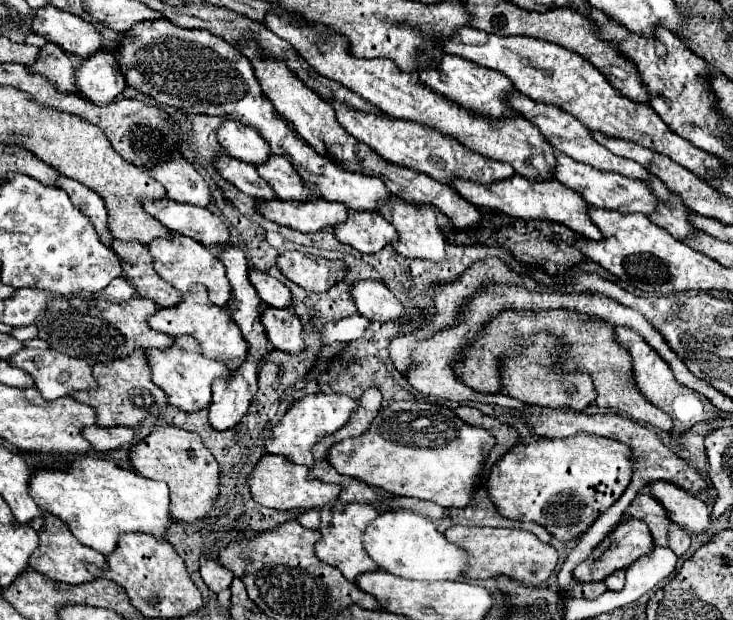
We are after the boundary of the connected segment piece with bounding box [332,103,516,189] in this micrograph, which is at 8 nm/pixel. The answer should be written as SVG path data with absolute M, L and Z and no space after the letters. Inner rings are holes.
M332 103L336 109L338 123L358 141L366 143L372 151L376 151L380 157L386 161L400 165L400 167L410 167L414 171L426 173L428 177L446 183L454 189L454 181L476 181L484 185L492 185L496 181L504 181L516 175L512 165L492 161L488 157L480 157L478 153L472 153L464 149L458 141L452 137L442 137L434 129L428 129L424 125L412 123L412 121L400 121L400 119L390 119L390 117L378 117L372 113L358 113L346 105Z

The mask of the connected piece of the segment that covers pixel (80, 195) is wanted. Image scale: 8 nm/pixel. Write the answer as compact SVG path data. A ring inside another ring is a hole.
M60 177L58 185L70 195L70 201L80 207L84 213L88 213L88 217L92 219L96 231L100 233L100 239L104 241L104 245L112 247L112 231L108 229L108 211L106 211L106 205L102 201L102 197L98 197L92 189L80 185L78 181L74 179L68 179L68 177Z

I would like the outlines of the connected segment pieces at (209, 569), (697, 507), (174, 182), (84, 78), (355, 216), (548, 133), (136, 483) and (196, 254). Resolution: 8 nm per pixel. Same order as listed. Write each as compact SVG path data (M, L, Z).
M208 559L200 565L200 575L202 575L204 583L216 593L220 593L224 587L230 587L230 583L234 579L234 573L230 569L224 569L220 563L216 563L212 559Z
M654 481L650 487L652 495L666 507L676 525L686 527L692 533L712 531L712 521L708 517L710 511L704 501L668 481Z
M184 157L168 159L166 163L156 165L150 173L166 187L168 197L178 203L208 207L212 201L208 183L204 181L204 177L200 177L196 165L186 161Z
M100 51L88 57L76 71L76 87L90 101L110 103L124 91L126 77L120 73L116 57L108 51Z
M348 211L348 221L334 229L338 241L348 243L360 253L378 253L398 241L396 229L380 217L380 213Z
M516 93L512 99L512 109L516 109L520 115L524 115L528 121L532 121L540 131L542 135L548 139L548 143L560 151L560 153L566 153L568 157L580 161L580 163L586 163L586 165L592 165L600 171L610 171L610 173L620 173L624 177L632 177L632 179L640 179L640 181L648 181L648 179L654 179L652 173L648 173L648 169L644 169L640 163L636 161L630 161L630 159L624 159L624 157L618 157L614 153L610 153L606 147L602 147L590 133L590 129L586 129L576 117L572 117L570 113L564 113L560 107L554 107L554 105L546 105L546 103L536 103L532 99L528 99L526 95L522 93Z
M94 457L78 459L70 471L36 471L30 497L34 497L42 511L62 519L80 543L102 555L110 555L116 549L120 533L150 533L166 541L168 527L174 523L170 517L168 485Z
M174 233L172 239L154 239L148 245L148 249L154 257L154 269L158 271L158 275L164 277L168 283L172 283L182 295L190 293L194 285L204 285L208 289L208 297L212 303L216 303L222 309L228 305L232 289L228 285L224 265L204 245L200 245L198 241L192 241L190 237Z

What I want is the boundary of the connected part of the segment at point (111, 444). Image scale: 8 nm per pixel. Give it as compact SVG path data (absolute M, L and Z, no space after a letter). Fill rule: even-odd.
M88 427L84 429L84 437L96 451L112 451L120 447L130 447L134 443L134 429L130 427Z

